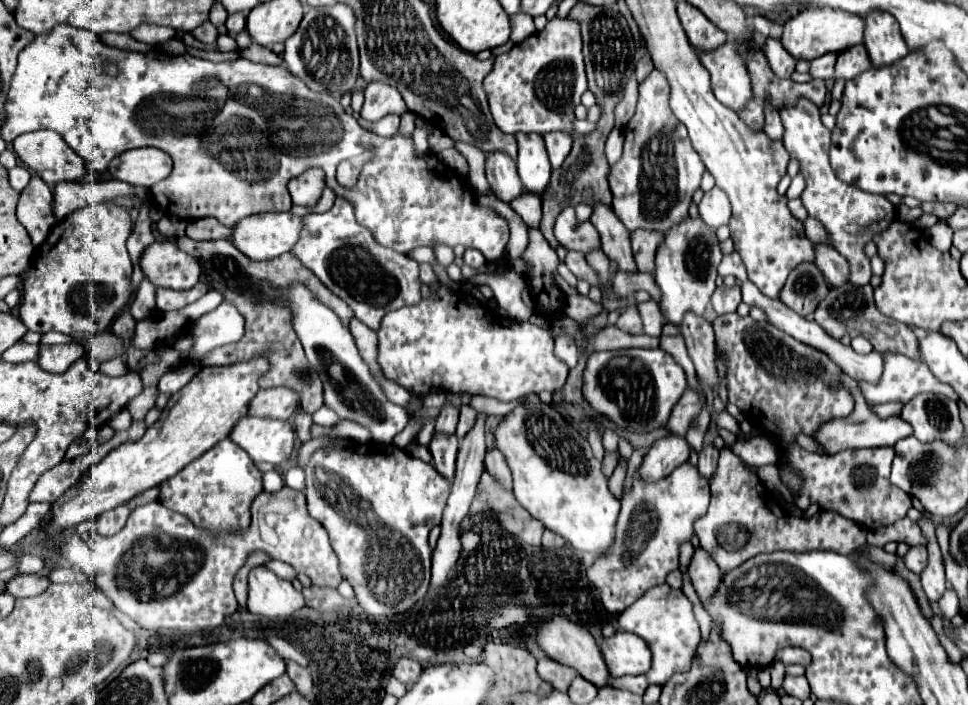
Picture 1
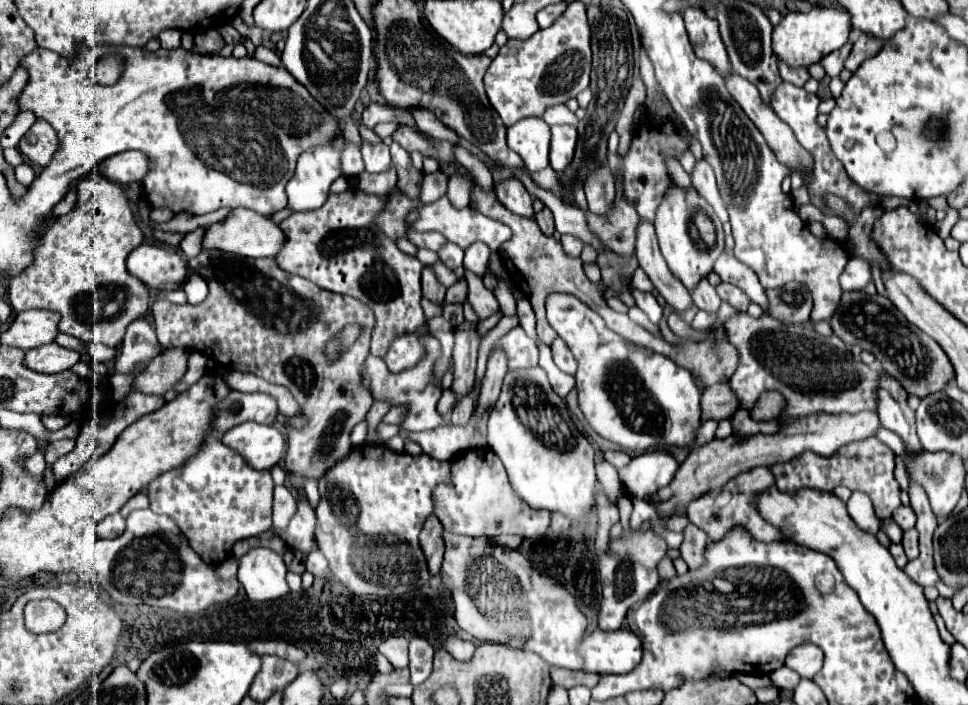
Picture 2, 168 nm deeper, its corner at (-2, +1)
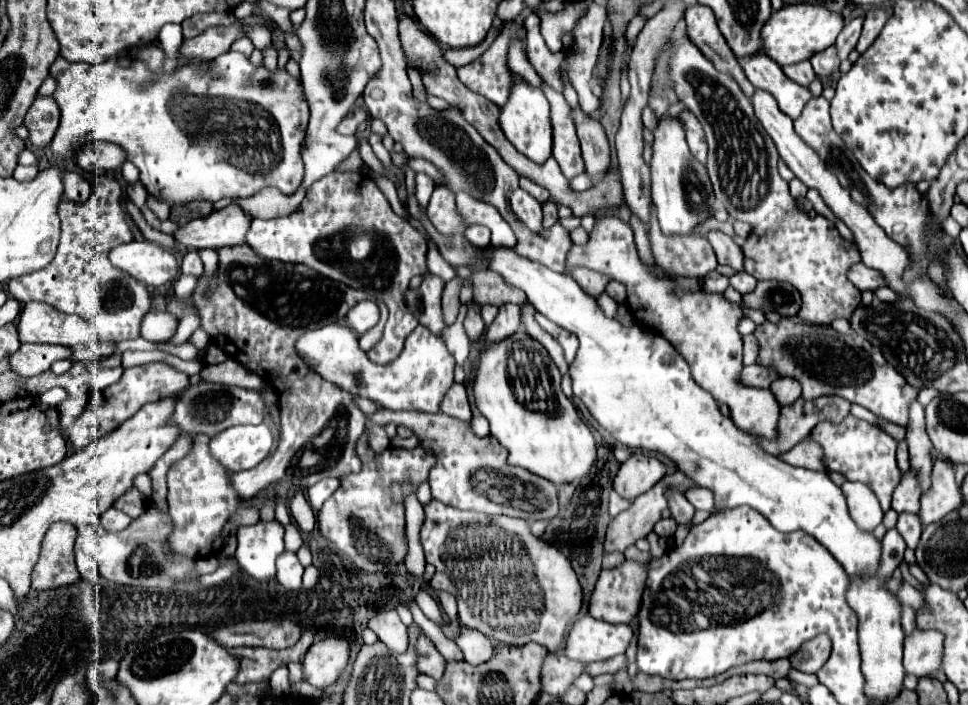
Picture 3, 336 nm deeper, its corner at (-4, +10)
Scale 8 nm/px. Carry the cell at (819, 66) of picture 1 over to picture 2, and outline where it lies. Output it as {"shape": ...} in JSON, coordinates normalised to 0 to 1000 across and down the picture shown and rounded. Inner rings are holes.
{"shape":[[[879,54],[871,68],[867,68],[867,71],[863,71],[863,74],[854,77],[854,79],[846,88],[846,91],[852,96],[852,102],[854,102],[854,108],[856,108],[856,111],[867,108],[867,102],[869,102],[869,96],[871,96],[873,82],[875,82],[875,79],[877,79],[877,74],[879,74],[879,65],[881,65],[881,54]]]}

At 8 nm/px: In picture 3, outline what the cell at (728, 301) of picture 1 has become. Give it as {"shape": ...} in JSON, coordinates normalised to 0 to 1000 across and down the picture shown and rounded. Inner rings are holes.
{"shape":[[[765,384],[765,387],[759,387],[759,390],[755,393],[755,404],[757,404],[763,416],[774,416],[774,413],[778,413],[778,410],[780,410],[782,396],[780,396],[780,393],[776,393],[774,387]]]}

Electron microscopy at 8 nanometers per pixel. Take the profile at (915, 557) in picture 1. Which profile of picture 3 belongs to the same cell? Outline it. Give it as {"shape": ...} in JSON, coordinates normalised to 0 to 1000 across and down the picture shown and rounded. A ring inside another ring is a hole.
{"shape":[[[931,728],[929,739],[927,739],[927,753],[933,759],[937,776],[945,779],[949,762],[951,762],[951,753],[954,753],[951,736],[945,728]]]}

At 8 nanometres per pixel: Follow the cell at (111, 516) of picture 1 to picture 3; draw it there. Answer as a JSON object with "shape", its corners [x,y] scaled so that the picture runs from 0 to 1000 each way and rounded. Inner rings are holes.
{"shape":[[[115,719],[113,725],[108,725],[106,733],[104,733],[104,742],[106,742],[106,748],[111,753],[127,753],[135,739],[137,736],[131,728],[127,728],[127,725],[119,722],[119,719]]]}

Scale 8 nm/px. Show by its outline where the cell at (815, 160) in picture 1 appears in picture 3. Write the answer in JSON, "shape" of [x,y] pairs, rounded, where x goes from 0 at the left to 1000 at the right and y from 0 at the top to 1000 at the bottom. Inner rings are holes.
{"shape":[[[790,75],[768,81],[763,84],[763,92],[780,126],[796,132],[803,140],[805,155],[817,169],[823,169],[823,163],[832,152],[832,143],[836,143],[838,138],[836,126],[815,115],[815,109],[811,109],[807,95],[801,87],[796,87]]]}

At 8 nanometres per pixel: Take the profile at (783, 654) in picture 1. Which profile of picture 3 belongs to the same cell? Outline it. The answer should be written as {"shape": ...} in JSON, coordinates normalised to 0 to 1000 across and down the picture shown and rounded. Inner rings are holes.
{"shape":[[[848,898],[840,909],[834,909],[819,932],[817,943],[830,955],[844,955],[858,926],[858,906]]]}

